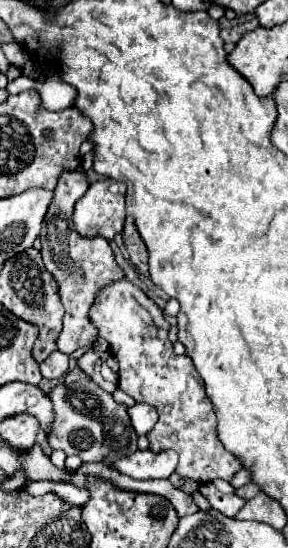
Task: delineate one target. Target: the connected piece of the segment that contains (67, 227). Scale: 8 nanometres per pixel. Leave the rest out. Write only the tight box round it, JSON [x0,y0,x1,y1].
[41,169,123,355]

